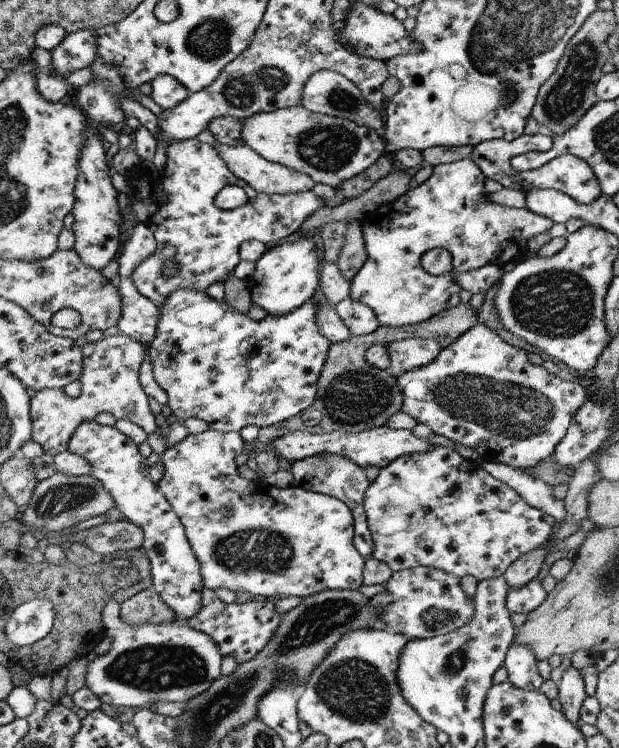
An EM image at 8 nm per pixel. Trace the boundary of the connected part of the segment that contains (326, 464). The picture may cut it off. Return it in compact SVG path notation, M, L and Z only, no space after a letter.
M315 454L315 456L295 460L295 462L291 463L290 471L293 474L293 485L297 485L303 490L333 496L347 505L352 514L353 546L363 558L371 556L373 542L371 542L371 535L366 525L362 505L364 492L369 483L364 469L351 462L349 458L343 458L343 456L337 456L337 454Z

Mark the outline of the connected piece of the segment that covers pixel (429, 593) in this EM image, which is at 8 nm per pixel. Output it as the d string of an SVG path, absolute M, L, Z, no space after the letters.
M419 566L403 569L399 572L395 571L392 572L389 580L382 585L382 591L369 598L369 604L379 612L377 626L387 632L401 634L408 641L453 632L453 630L465 626L467 621L471 620L471 616L475 614L474 601L469 600L465 596L465 592L461 590L460 579L443 572L443 570L437 570L437 568Z

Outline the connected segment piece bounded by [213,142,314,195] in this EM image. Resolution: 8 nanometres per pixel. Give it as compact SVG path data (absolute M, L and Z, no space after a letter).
M217 142L213 148L217 150L219 158L225 162L227 170L235 178L243 180L244 184L249 185L255 192L261 192L261 194L265 195L300 193L311 191L314 185L314 182L306 174L291 170L282 164L269 162L261 158L256 152L253 152L248 146L225 146L225 144L219 144Z

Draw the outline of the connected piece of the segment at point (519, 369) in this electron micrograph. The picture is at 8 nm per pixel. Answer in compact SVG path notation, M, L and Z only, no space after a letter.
M479 323L461 334L461 336L458 336L455 342L441 348L439 354L425 366L419 366L419 368L413 368L397 375L396 381L397 388L401 392L401 408L399 408L399 411L411 416L416 423L426 424L431 429L431 432L449 438L454 443L459 442L459 444L463 444L467 448L473 448L473 451L477 452L480 457L479 462L494 462L516 469L533 468L535 464L539 464L541 460L551 456L557 443L565 436L575 412L579 410L579 406L585 402L585 398L588 396L588 389L581 386L578 380L571 380L571 382L569 380L561 380L553 373L547 372L543 366L531 364L527 359L527 352L504 342L495 331L489 330L489 328L485 328Z

